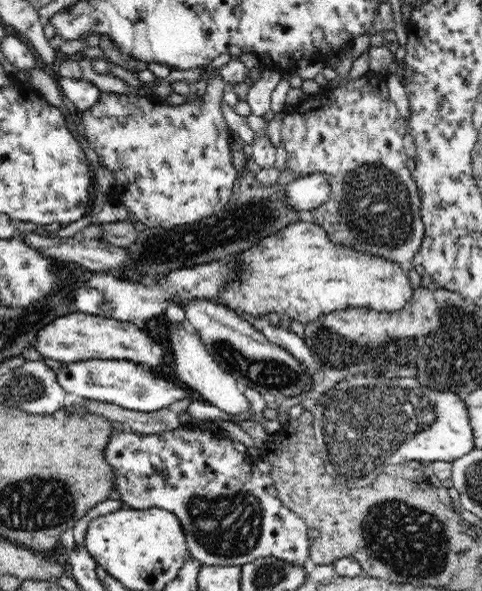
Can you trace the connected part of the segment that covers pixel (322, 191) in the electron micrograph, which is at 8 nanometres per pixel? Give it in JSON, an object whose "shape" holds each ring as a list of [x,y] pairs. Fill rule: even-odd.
{"shape":[[[319,171],[296,178],[285,188],[285,201],[300,215],[311,212],[327,202],[331,194],[331,183],[327,174]]]}

